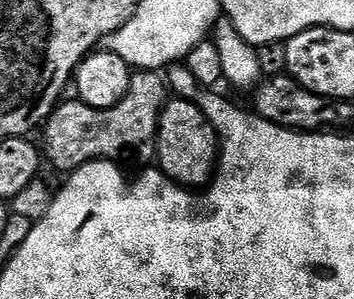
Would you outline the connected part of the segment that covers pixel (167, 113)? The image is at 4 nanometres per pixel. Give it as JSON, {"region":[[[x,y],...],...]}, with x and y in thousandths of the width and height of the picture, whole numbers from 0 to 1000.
{"region":[[[486,328],[452,371],[435,485],[449,572],[511,622],[576,622],[596,605],[616,545],[616,468],[599,428],[579,411],[556,344]]]}

